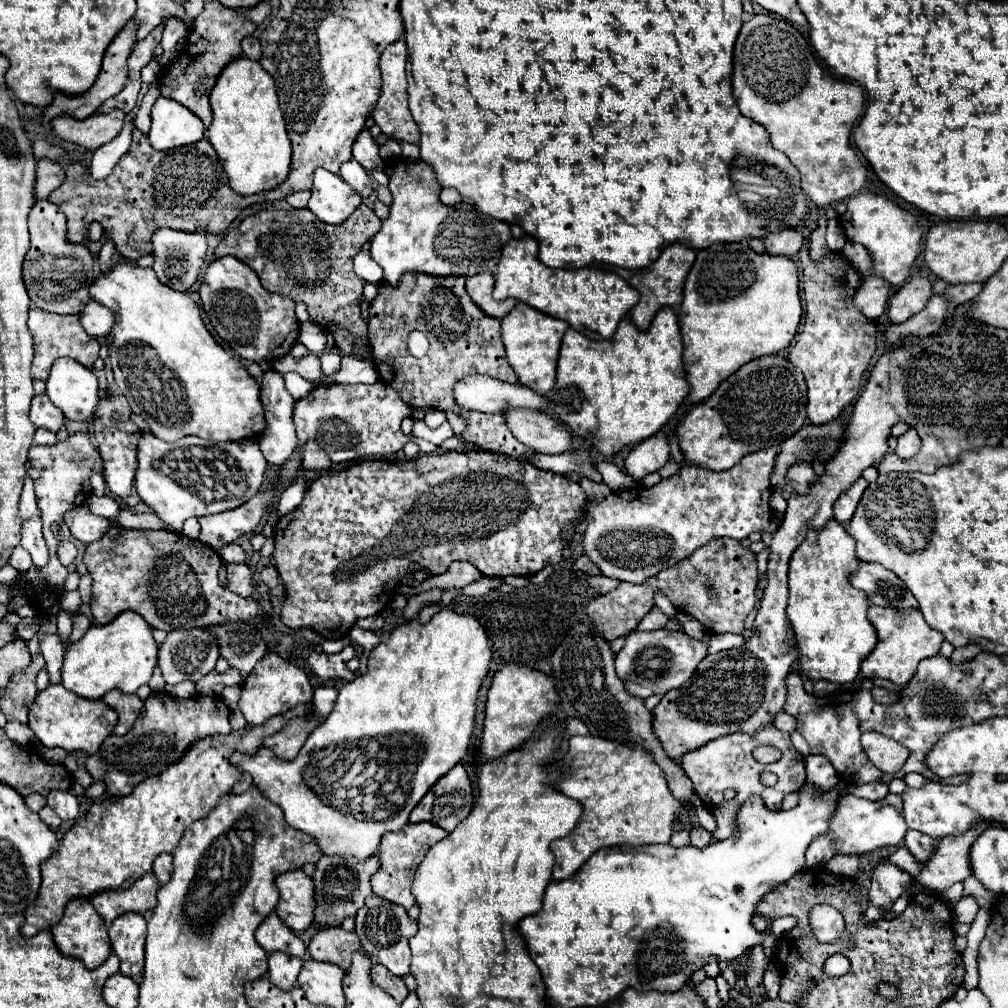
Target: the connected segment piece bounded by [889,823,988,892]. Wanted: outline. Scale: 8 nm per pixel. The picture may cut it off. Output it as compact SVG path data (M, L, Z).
M982 823L977 829L967 830L965 834L959 834L959 836L943 836L943 838L939 838L937 844L935 844L935 852L931 854L931 858L929 858L923 866L911 856L911 852L907 852L905 846L899 846L899 848L889 856L889 860L891 860L895 866L899 866L901 870L909 872L921 886L925 886L925 888L929 888L929 890L941 892L941 890L951 888L955 882L963 882L965 878L971 876L969 848L971 848L973 840L987 828L987 823Z

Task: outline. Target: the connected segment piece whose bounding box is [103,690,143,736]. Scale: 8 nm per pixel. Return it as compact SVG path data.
M119 690L107 692L107 696L103 696L103 702L109 704L119 716L119 722L115 726L117 736L123 736L125 732L129 732L129 728L133 726L135 718L139 716L139 710L143 706L143 700L137 694L123 694Z

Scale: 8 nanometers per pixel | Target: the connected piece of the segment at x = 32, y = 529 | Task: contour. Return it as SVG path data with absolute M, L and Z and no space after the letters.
M31 516L21 526L21 546L31 554L35 566L45 566L49 560L45 538L41 534L41 518Z

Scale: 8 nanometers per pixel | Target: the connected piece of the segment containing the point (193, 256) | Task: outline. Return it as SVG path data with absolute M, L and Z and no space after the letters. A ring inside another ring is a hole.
M161 228L153 234L153 256L155 256L153 270L157 272L159 280L163 284L171 286L173 290L187 292L191 288L191 284L197 280L197 276L201 272L205 252L207 252L205 232L183 232L183 230Z

